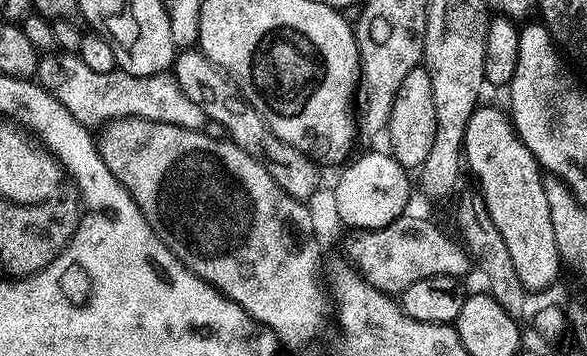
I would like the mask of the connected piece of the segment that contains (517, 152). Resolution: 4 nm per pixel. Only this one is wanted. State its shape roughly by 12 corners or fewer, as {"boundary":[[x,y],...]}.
{"boundary":[[475,109],[463,158],[532,293],[559,276],[545,176],[504,109]]}

